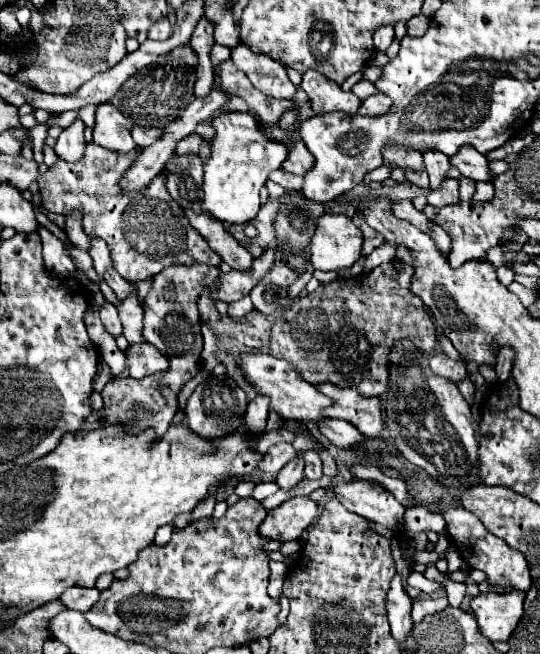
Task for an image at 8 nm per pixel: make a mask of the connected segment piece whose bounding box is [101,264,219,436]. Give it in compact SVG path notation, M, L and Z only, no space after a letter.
M173 264L153 276L153 286L143 300L143 338L167 356L169 368L141 380L123 376L109 380L101 392L105 402L103 418L109 424L125 424L127 428L131 428L131 432L153 428L157 436L163 436L167 432L177 414L177 396L181 388L201 370L203 336L197 298L209 288L209 282L215 282L217 278L219 268L207 264L193 264L189 268Z

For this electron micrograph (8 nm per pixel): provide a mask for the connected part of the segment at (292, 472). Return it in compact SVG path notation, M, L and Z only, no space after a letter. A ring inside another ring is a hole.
M297 454L297 462L289 462L281 474L277 474L277 484L281 490L289 492L303 480L303 466L301 466L301 454Z

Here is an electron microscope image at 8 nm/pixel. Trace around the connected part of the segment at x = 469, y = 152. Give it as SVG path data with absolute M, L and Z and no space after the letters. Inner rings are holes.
M463 146L453 158L451 164L465 176L475 182L493 182L495 174L489 168L489 162L483 154L473 150L473 146Z

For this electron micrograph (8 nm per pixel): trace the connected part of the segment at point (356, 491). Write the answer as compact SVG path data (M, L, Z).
M351 480L335 486L337 500L355 512L391 532L399 532L405 526L405 506L395 496L373 480Z

